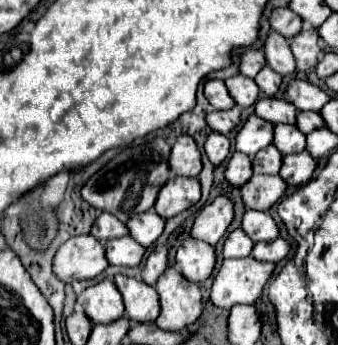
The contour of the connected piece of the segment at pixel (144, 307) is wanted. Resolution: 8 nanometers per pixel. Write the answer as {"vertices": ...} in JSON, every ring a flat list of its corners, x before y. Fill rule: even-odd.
{"vertices":[[115,275,113,281,115,281,115,287,119,289,119,293,123,295,125,313,129,319,139,321,139,323,157,319,159,299,157,299,157,291,153,287,145,285,143,281,125,277,125,275]]}

